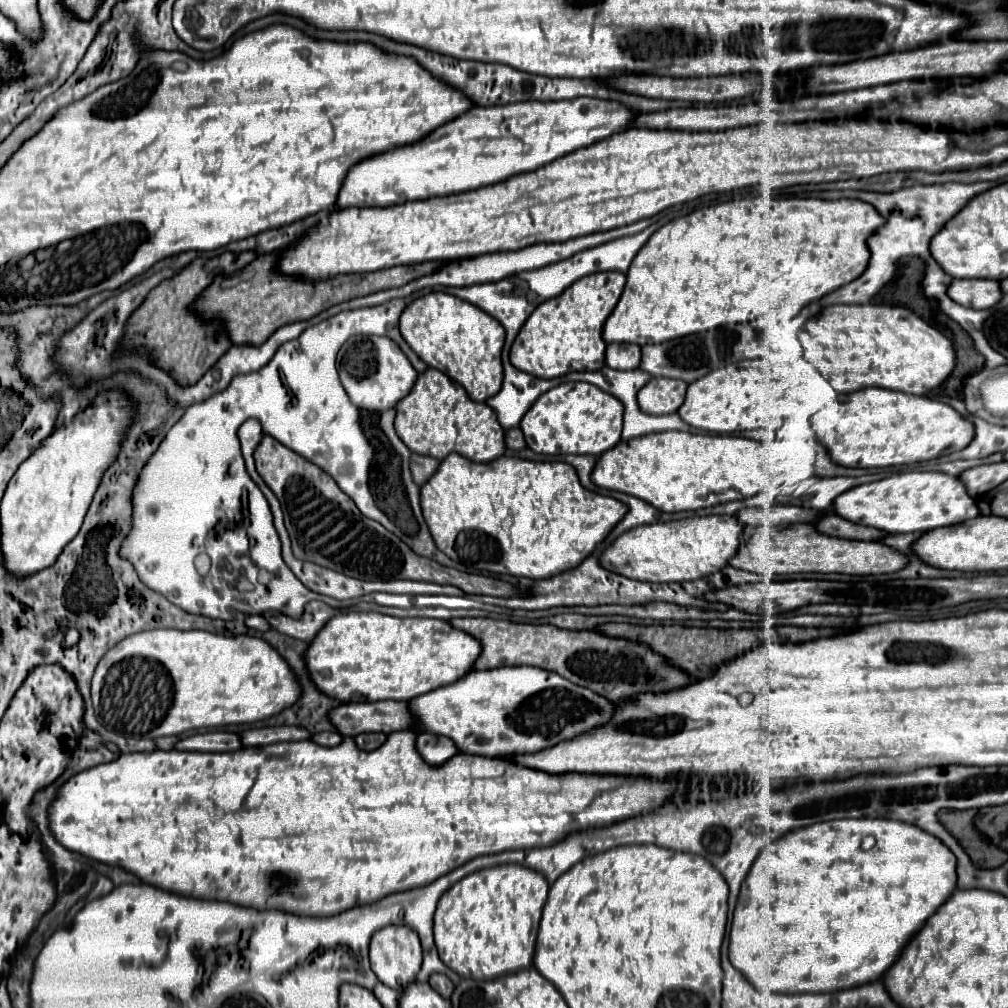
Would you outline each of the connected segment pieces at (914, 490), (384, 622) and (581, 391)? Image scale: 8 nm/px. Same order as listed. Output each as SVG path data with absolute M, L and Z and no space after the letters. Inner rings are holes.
M907 472L855 486L833 500L833 512L849 522L871 526L889 534L927 532L979 516L979 510L965 492L965 486L955 476L941 472Z
M349 612L335 614L319 632L317 638L307 646L303 660L307 672L315 682L317 690L337 702L375 702L363 698L383 698L383 700L411 700L429 690L453 684L463 674L467 674L481 654L481 644L461 630L453 630L445 620L433 618L393 618L379 612Z
M565 382L541 394L521 418L525 442L539 454L591 454L599 456L621 438L623 404L587 382Z

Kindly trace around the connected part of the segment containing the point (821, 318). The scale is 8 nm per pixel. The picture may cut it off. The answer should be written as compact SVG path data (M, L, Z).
M835 304L827 306L817 318L811 318L799 332L803 346L803 358L813 364L819 374L841 394L855 392L859 388L877 386L887 390L899 390L905 394L925 396L939 388L955 368L953 342L937 328L929 326L915 312L901 306L873 304Z

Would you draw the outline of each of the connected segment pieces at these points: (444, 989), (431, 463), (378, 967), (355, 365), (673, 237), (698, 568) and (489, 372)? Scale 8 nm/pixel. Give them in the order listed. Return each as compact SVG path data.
M431 974L431 976L429 976L429 984L431 984L443 998L449 998L449 994L453 992L453 984L451 984L451 980L449 980L445 974Z
M411 454L411 476L413 476L413 482L417 486L425 484L429 480L429 476L435 474L437 468L439 468L439 460L429 458L429 456Z
M385 926L381 930L377 930L371 938L371 946L369 946L369 960L371 960L371 970L377 974L377 978L401 992L405 990L417 976L419 968L421 968L421 944L419 944L419 936L415 930L411 930L409 926Z
M353 336L349 338L337 354L337 370L341 384L357 408L369 412L381 412L393 408L405 392L413 388L417 372L401 352L401 348L385 336Z
M765 196L723 202L675 218L661 226L631 262L621 300L603 326L603 340L607 344L645 346L723 324L749 322L767 314L767 310L781 310L787 312L787 316L795 316L807 302L817 300L863 274L869 260L867 238L881 224L885 224L885 218L871 204L861 200Z
M691 516L683 520L671 522L655 522L643 524L623 532L615 538L599 556L599 564L615 574L621 574L631 580L645 580L645 582L687 582L705 578L729 564L729 558L739 548L739 534L741 526L737 526L737 518L733 516Z
M431 292L413 300L399 318L399 330L411 350L431 368L449 374L467 394L485 402L495 396L503 384L501 348L505 340L503 326L477 306L443 292Z

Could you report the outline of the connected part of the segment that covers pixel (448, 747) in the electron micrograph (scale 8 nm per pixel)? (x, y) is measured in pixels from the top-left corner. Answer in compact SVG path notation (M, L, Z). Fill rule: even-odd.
M419 732L415 738L415 748L419 756L429 764L429 766L441 766L453 756L461 754L461 750L453 744L451 738L439 736L439 734L429 734L429 732Z

